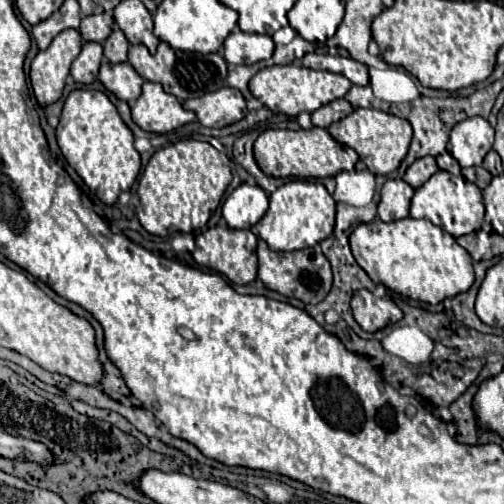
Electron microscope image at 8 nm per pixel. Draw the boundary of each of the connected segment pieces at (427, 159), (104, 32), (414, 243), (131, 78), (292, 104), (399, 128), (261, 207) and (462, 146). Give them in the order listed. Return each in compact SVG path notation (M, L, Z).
M423 156L423 158L415 160L415 162L407 168L403 180L405 180L409 186L419 188L419 186L425 184L437 170L439 170L439 166L437 166L435 158L433 158L433 156Z
M91 14L85 16L81 20L81 36L83 40L91 40L91 42L105 42L105 38L111 34L113 30L113 18L107 14Z
M409 216L387 224L377 218L369 224L359 224L351 232L349 242L357 264L373 282L413 300L439 304L445 298L467 292L475 280L469 252L429 220L415 220Z
M103 60L99 80L111 94L115 94L119 100L125 100L127 104L133 104L139 98L143 86L143 78L135 72L135 68L129 62L111 64Z
M299 64L263 68L249 82L249 90L257 100L261 100L271 112L277 110L285 116L297 116L299 112L315 112L317 108L337 98L343 98L349 88L351 88L351 82L341 74L311 70Z
M355 108L349 116L339 120L337 124L331 124L327 130L339 144L353 148L373 174L389 174L397 170L409 150L409 142L413 136L411 124L405 118L375 108Z
M241 184L223 202L223 218L229 228L253 228L267 212L269 200L259 186Z
M467 118L451 130L449 144L453 158L461 168L481 166L485 154L493 146L493 128L485 118Z

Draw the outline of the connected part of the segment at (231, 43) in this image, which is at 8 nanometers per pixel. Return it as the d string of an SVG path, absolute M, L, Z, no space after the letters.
M233 30L223 46L223 58L229 64L255 64L261 60L269 60L275 50L271 36L263 34L247 34L241 30Z

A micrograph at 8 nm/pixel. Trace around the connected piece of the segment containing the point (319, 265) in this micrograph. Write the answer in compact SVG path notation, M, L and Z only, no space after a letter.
M263 240L257 242L259 272L257 278L269 288L287 298L297 298L305 304L319 304L331 290L331 266L319 248L305 248L297 252L275 252Z

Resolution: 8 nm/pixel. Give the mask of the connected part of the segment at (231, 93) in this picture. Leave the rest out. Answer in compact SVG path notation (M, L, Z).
M219 88L211 94L203 94L193 100L185 100L183 108L193 110L201 126L223 128L233 122L239 122L247 114L245 98L235 88Z

